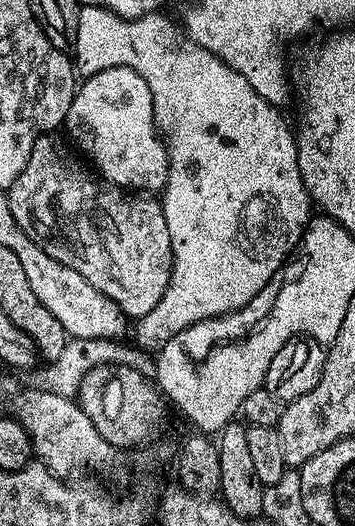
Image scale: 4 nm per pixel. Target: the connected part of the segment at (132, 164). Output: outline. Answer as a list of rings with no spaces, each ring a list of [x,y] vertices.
[[[108,70],[107,76],[94,78],[89,86],[84,86],[84,94],[76,98],[76,107],[69,117],[77,140],[84,142],[86,149],[92,150],[92,158],[100,161],[102,172],[108,174],[109,180],[139,184],[143,189],[154,188],[161,182],[164,173],[164,150],[159,150],[158,144],[152,144],[150,140],[150,108],[145,90],[139,78],[126,76],[124,70]]]

